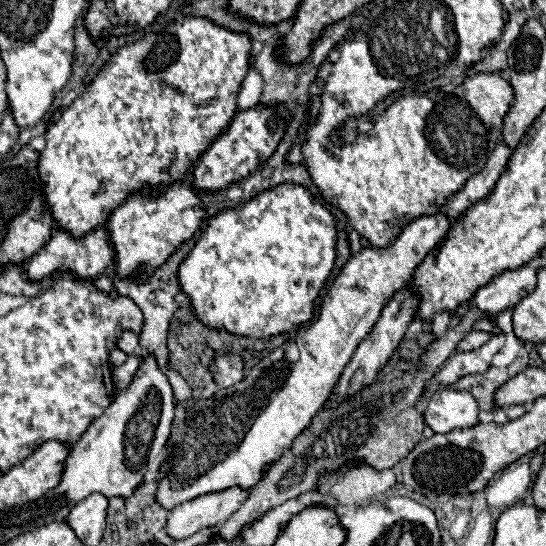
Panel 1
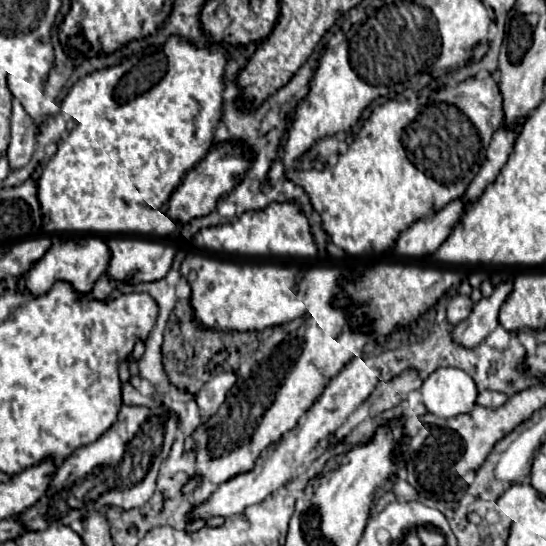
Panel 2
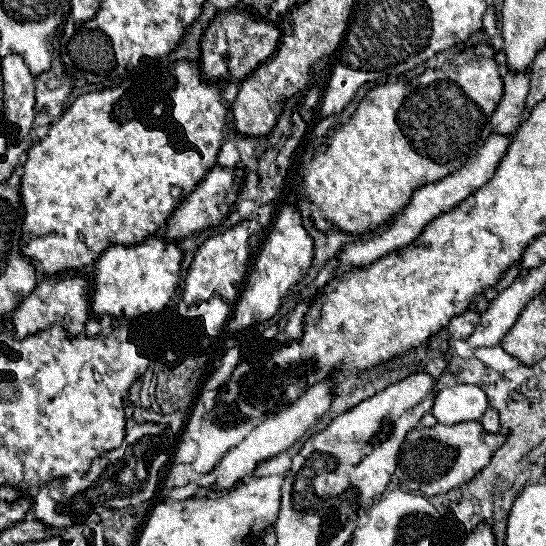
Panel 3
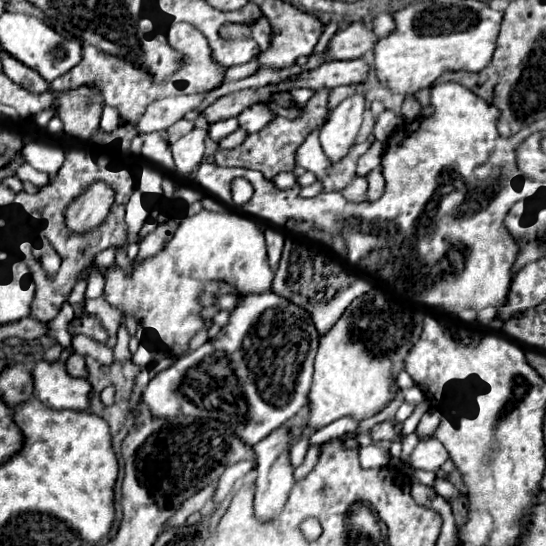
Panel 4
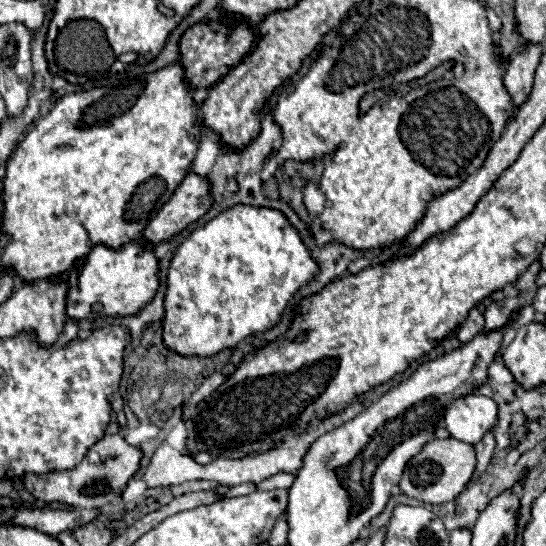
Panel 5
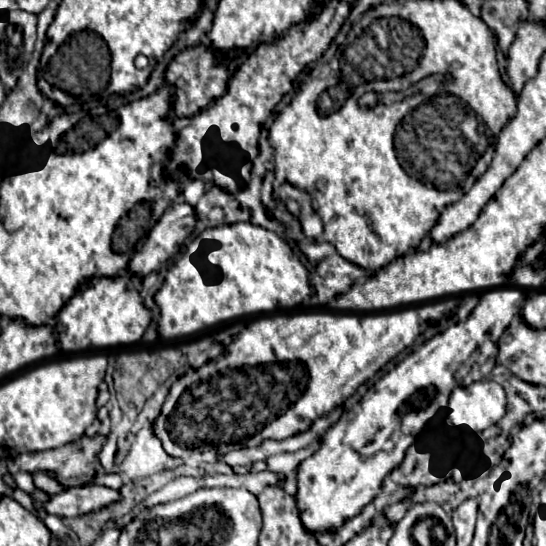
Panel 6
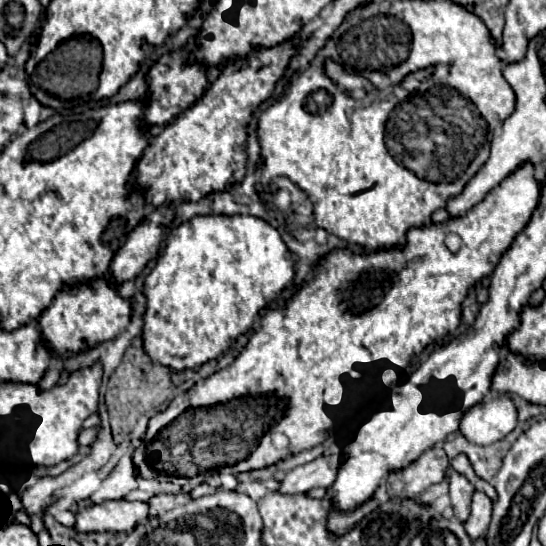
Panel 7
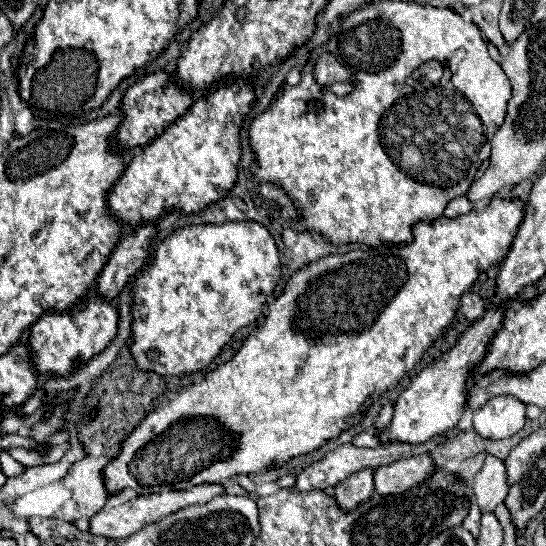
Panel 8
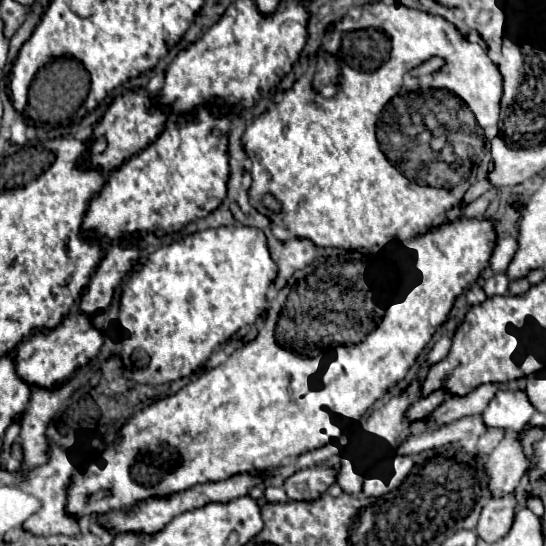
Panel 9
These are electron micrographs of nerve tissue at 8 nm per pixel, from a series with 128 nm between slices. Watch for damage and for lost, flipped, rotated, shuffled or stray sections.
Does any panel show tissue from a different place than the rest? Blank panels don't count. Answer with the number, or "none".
4

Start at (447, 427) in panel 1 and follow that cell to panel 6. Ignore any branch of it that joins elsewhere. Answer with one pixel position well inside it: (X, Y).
(473, 408)

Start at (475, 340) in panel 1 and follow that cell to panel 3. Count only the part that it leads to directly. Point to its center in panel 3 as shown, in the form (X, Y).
(462, 326)

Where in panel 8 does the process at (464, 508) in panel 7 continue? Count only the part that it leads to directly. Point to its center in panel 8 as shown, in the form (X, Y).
(472, 523)

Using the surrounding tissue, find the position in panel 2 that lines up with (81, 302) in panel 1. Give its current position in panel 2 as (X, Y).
(90, 295)

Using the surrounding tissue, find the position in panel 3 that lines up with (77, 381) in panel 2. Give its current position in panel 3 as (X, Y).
(80, 397)

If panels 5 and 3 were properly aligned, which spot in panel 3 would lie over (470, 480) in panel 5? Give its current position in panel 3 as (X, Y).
(467, 471)

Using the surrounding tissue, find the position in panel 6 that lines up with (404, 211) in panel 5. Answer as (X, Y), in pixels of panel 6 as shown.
(407, 225)

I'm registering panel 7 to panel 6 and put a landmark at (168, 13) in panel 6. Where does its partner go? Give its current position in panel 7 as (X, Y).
(166, 3)

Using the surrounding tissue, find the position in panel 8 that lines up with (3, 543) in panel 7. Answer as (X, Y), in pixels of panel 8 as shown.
(3, 543)

